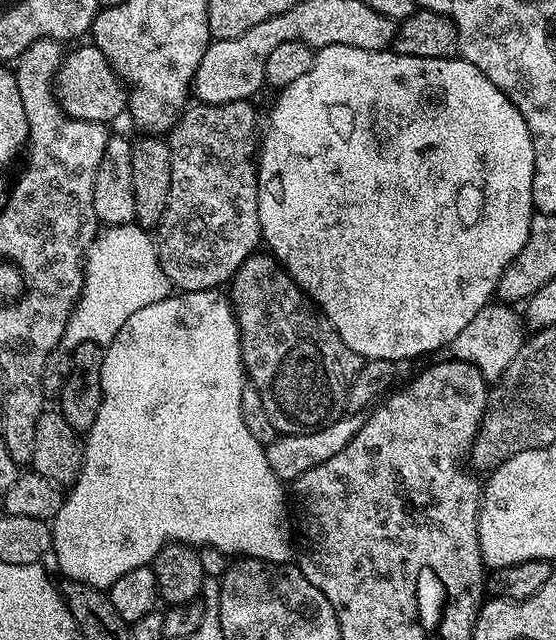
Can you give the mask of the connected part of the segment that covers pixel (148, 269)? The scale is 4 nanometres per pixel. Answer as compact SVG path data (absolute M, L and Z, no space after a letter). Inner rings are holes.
M134 222L99 229L97 238L86 249L82 296L62 337L62 346L73 348L85 342L109 344L124 328L124 320L148 304L171 297L172 287L158 263L158 247L149 229Z

